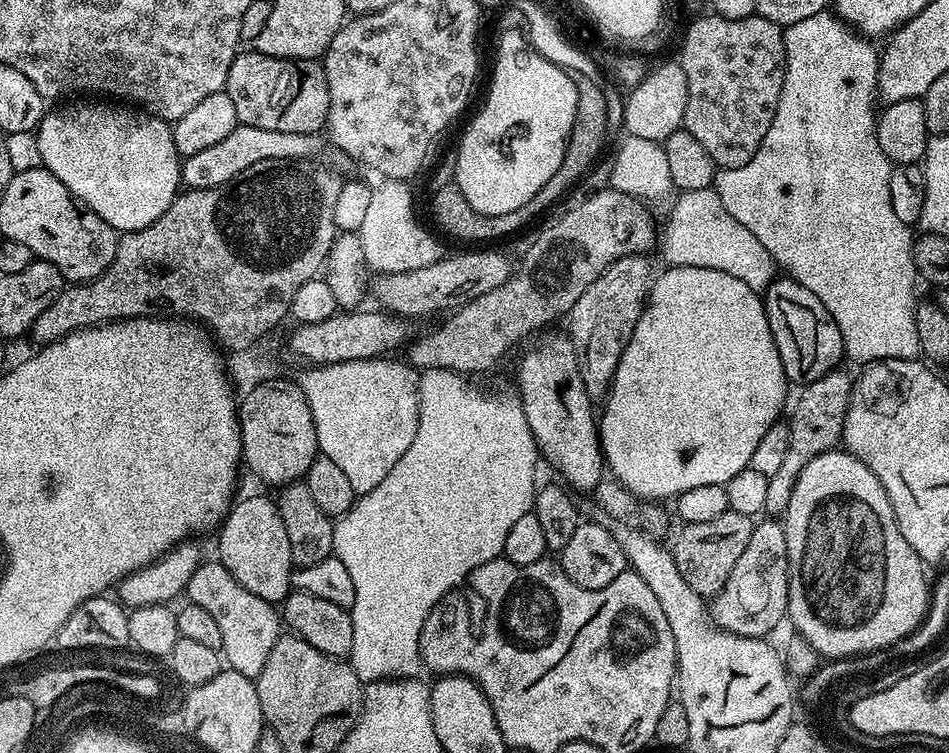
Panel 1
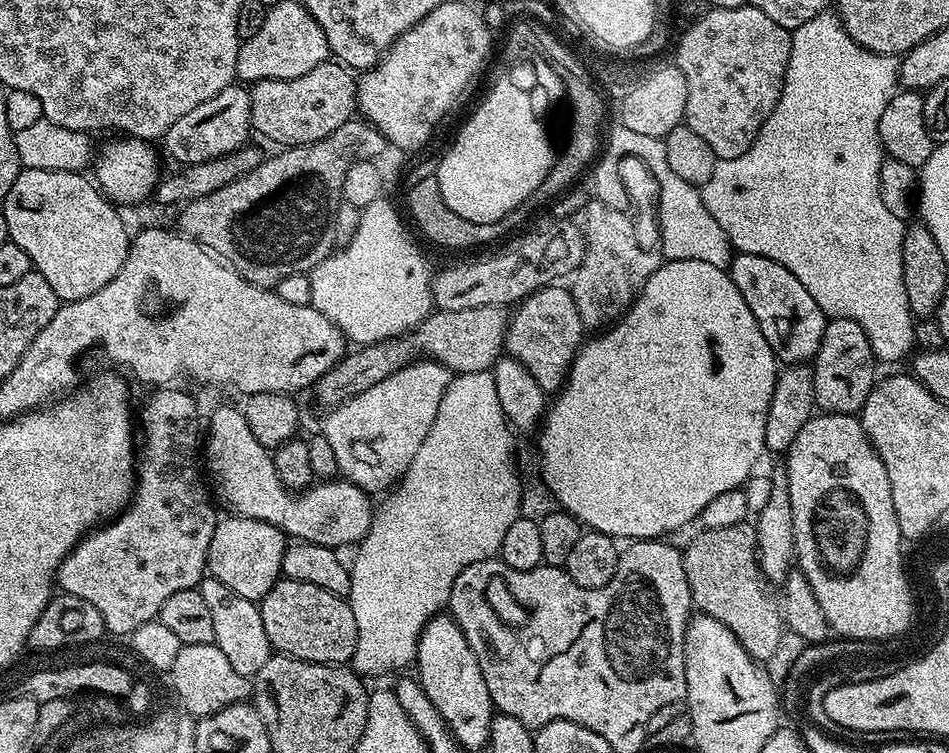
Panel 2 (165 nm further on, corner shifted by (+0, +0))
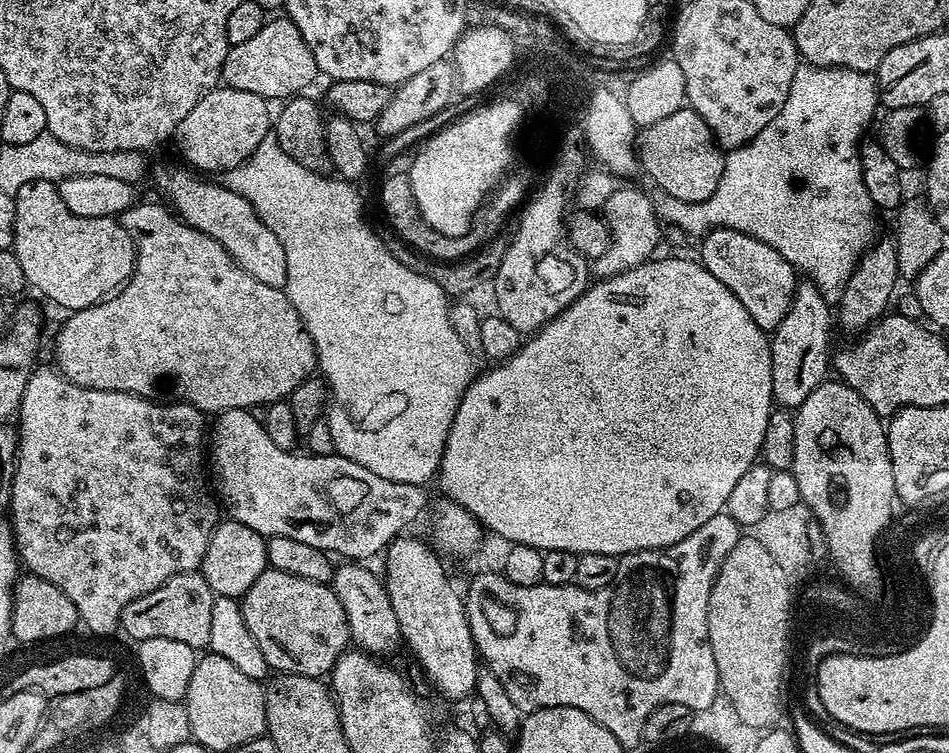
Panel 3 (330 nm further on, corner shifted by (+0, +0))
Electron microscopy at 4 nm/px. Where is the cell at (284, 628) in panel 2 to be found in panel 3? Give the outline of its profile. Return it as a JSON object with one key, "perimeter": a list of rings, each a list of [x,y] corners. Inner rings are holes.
{"perimeter":[[[267,567],[262,574],[258,574],[254,586],[250,586],[250,590],[246,590],[246,594],[240,600],[240,609],[242,610],[242,618],[246,618],[246,626],[250,630],[250,635],[254,638],[254,642],[258,642],[258,650],[262,650],[262,658],[266,658],[268,667],[273,673],[283,674],[289,672],[299,676],[324,678],[331,673],[332,667],[338,662],[338,658],[342,653],[349,651],[350,637],[348,623],[346,622],[346,610],[342,610],[342,602],[338,602],[334,590],[329,585],[310,582],[310,578],[298,578],[295,574],[282,574],[282,570]]]}

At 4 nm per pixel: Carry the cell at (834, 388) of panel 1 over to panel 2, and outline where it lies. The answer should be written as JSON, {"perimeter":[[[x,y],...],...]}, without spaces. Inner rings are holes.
{"perimeter":[[[845,316],[829,319],[824,325],[822,342],[810,364],[814,382],[816,408],[820,412],[837,412],[847,416],[859,413],[864,407],[872,385],[877,383],[878,361],[872,352],[870,340],[858,322]]]}

